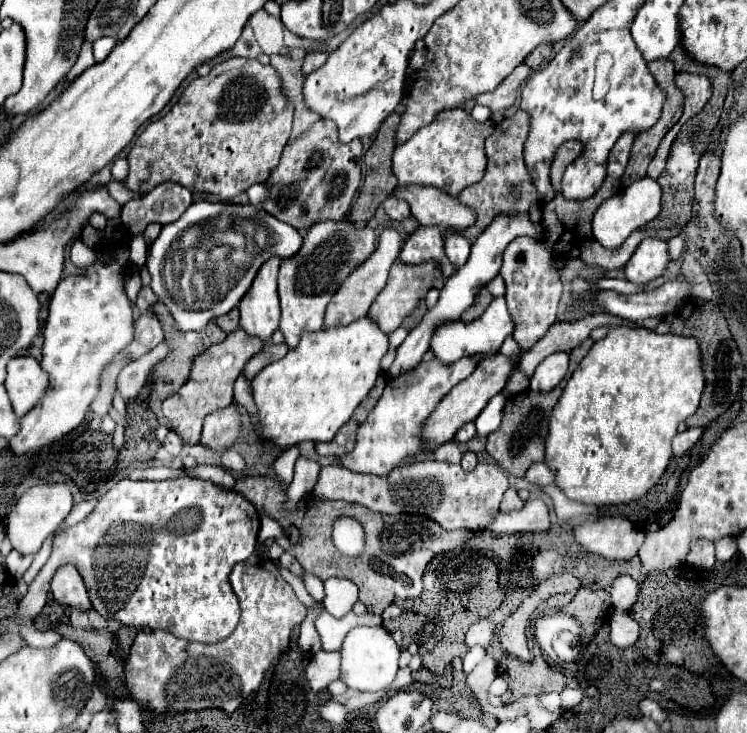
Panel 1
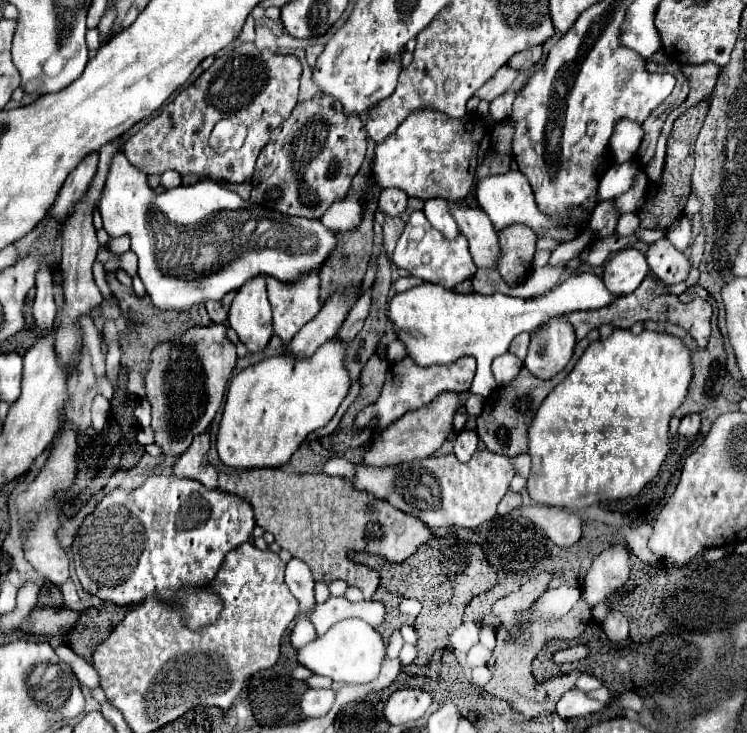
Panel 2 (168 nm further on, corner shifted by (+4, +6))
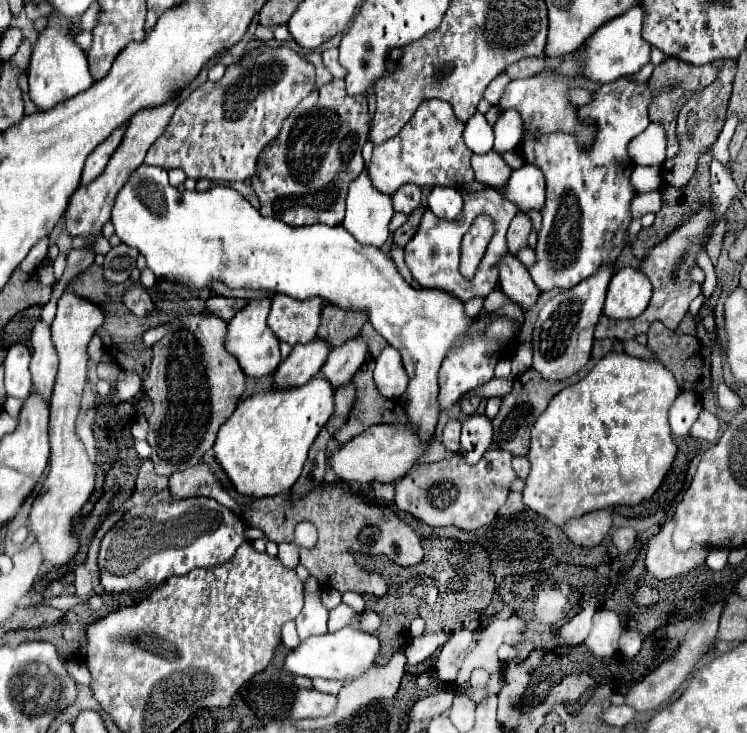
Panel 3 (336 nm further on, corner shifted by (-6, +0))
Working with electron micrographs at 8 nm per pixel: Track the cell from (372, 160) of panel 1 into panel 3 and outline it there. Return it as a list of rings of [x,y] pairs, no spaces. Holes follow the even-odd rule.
[[[324,303],[322,323],[316,337],[318,339],[326,337],[328,343],[332,343],[332,347],[338,347],[340,343],[348,341],[348,337],[360,333],[366,319],[368,319],[366,311],[346,311],[334,303]]]

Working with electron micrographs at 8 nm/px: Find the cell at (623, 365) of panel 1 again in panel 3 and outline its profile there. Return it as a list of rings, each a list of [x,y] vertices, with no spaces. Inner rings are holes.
[[[608,353],[594,369],[572,387],[552,397],[546,411],[532,429],[528,459],[532,471],[522,491],[528,509],[546,517],[554,525],[562,525],[576,515],[614,505],[638,505],[650,499],[664,481],[676,457],[668,411],[680,393],[674,373],[660,359],[640,359],[628,353]]]

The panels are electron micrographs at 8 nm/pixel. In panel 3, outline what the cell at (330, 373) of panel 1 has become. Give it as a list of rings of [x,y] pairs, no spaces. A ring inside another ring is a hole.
[[[314,375],[300,387],[272,387],[238,403],[232,417],[220,427],[214,453],[238,493],[248,497],[288,493],[302,473],[308,449],[320,429],[334,415],[334,387]]]

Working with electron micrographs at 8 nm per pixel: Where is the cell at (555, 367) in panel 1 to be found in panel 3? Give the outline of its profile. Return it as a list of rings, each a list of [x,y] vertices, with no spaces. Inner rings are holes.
[[[612,263],[608,267],[602,267],[596,275],[588,277],[584,283],[558,293],[542,307],[532,333],[532,349],[534,349],[532,367],[544,379],[572,377],[588,363],[594,343],[594,327],[604,307],[610,277],[612,277]]]

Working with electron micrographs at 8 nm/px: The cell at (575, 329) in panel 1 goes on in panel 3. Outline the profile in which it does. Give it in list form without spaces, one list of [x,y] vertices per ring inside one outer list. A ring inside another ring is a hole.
[[[710,203],[706,207],[702,207],[698,211],[698,215],[694,215],[692,219],[688,219],[684,225],[680,225],[680,229],[676,229],[668,239],[664,239],[660,245],[656,245],[650,255],[640,263],[640,271],[646,273],[648,279],[656,279],[656,287],[654,287],[654,295],[646,307],[646,311],[636,317],[636,319],[624,319],[624,321],[616,321],[610,319],[606,315],[600,317],[598,325],[596,325],[596,339],[606,339],[606,337],[616,337],[616,339],[630,339],[636,337],[640,333],[646,333],[648,327],[654,321],[662,321],[670,331],[676,331],[682,317],[686,315],[686,309],[690,307],[690,303],[694,301],[694,297],[700,293],[700,285],[698,283],[690,283],[686,273],[688,267],[694,265],[694,257],[700,245],[704,245],[708,231],[710,231],[710,223],[712,223],[712,215],[710,215]]]

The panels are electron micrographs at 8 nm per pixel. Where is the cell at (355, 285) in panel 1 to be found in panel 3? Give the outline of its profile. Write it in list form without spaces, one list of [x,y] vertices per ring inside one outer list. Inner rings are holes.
[[[312,339],[306,345],[302,343],[294,345],[292,353],[276,369],[274,385],[296,387],[300,383],[306,383],[312,375],[320,373],[320,367],[324,365],[328,353],[330,353],[330,345],[324,339]]]

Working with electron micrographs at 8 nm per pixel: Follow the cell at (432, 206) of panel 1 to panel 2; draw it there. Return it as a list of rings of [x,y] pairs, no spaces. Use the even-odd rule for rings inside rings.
[[[450,203],[452,215],[458,223],[458,229],[470,241],[470,253],[480,269],[498,267],[498,233],[488,219],[488,215],[480,207],[462,207],[458,203]]]

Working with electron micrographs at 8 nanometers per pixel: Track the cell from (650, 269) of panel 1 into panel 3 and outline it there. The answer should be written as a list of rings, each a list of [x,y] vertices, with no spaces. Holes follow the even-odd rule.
[[[622,267],[610,279],[604,303],[604,315],[612,319],[634,319],[650,303],[652,283],[636,267]]]

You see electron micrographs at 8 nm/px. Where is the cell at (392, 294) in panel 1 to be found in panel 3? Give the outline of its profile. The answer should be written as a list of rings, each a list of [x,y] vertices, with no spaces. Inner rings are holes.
[[[356,335],[348,339],[344,345],[334,347],[330,351],[320,375],[324,375],[324,379],[328,379],[332,387],[346,385],[354,377],[354,373],[362,367],[366,355],[368,355],[368,343],[364,341],[364,337]]]

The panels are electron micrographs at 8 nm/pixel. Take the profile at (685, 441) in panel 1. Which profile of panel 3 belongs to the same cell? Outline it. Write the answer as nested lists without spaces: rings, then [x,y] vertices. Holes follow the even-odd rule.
[[[704,409],[700,413],[700,417],[696,419],[696,423],[692,425],[690,433],[692,433],[692,437],[696,437],[700,441],[714,441],[718,437],[718,427],[720,427],[718,417]]]

